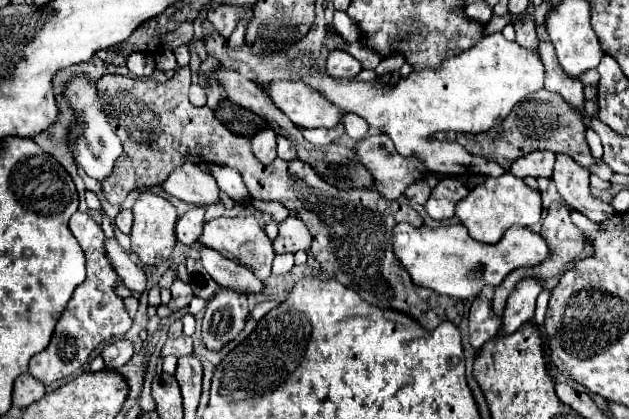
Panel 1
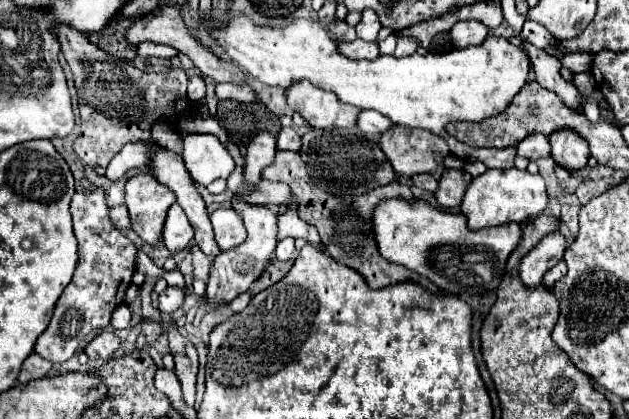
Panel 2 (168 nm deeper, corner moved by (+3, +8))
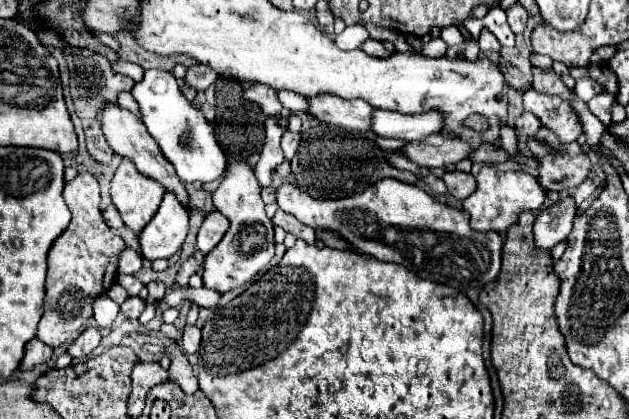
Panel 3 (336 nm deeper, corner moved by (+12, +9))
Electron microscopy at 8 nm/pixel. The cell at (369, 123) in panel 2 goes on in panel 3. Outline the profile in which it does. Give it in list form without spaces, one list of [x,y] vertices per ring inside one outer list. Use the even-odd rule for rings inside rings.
[[[376,110],[372,120],[372,132],[382,138],[422,140],[430,134],[438,134],[444,128],[444,118],[438,110],[422,114],[400,114],[388,110]]]

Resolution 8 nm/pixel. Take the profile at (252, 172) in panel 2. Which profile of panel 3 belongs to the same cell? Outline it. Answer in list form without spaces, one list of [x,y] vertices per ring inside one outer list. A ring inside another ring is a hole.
[[[232,162],[226,170],[224,180],[212,194],[214,206],[222,212],[230,228],[224,238],[206,254],[204,260],[204,286],[216,292],[228,292],[232,288],[244,286],[252,280],[274,256],[274,226],[264,212],[264,202],[260,198],[260,184],[254,176],[254,170],[246,162]]]

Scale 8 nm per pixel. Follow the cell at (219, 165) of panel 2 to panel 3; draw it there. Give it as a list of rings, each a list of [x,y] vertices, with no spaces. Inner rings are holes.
[[[146,70],[142,80],[132,86],[130,94],[138,102],[142,122],[150,136],[156,140],[162,156],[176,168],[182,182],[212,182],[224,174],[226,158],[216,142],[212,126],[204,118],[202,110],[194,108],[192,102],[186,100],[170,72]]]

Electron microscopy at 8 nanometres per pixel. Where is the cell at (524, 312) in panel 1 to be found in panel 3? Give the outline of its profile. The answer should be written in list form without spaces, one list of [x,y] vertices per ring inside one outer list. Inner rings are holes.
[[[574,198],[558,200],[554,206],[544,208],[536,216],[534,238],[540,250],[552,250],[560,240],[566,240],[572,230],[572,220],[576,216]]]

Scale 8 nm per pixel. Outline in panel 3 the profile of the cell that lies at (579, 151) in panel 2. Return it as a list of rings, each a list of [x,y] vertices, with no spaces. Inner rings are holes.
[[[530,88],[524,92],[524,110],[534,112],[542,124],[546,128],[552,128],[552,132],[556,132],[564,142],[576,140],[582,132],[582,122],[572,108],[572,102],[560,96],[542,94]]]

